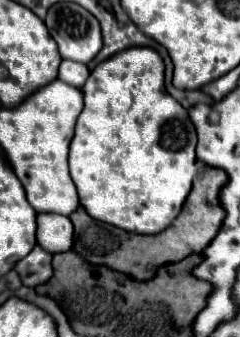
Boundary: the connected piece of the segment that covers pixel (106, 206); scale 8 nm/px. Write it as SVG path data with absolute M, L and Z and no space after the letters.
M129 48L97 64L83 86L85 108L77 118L69 148L69 172L79 202L99 222L135 234L159 234L179 214L195 176L197 134L187 110L167 94L163 84L163 60L151 48Z

